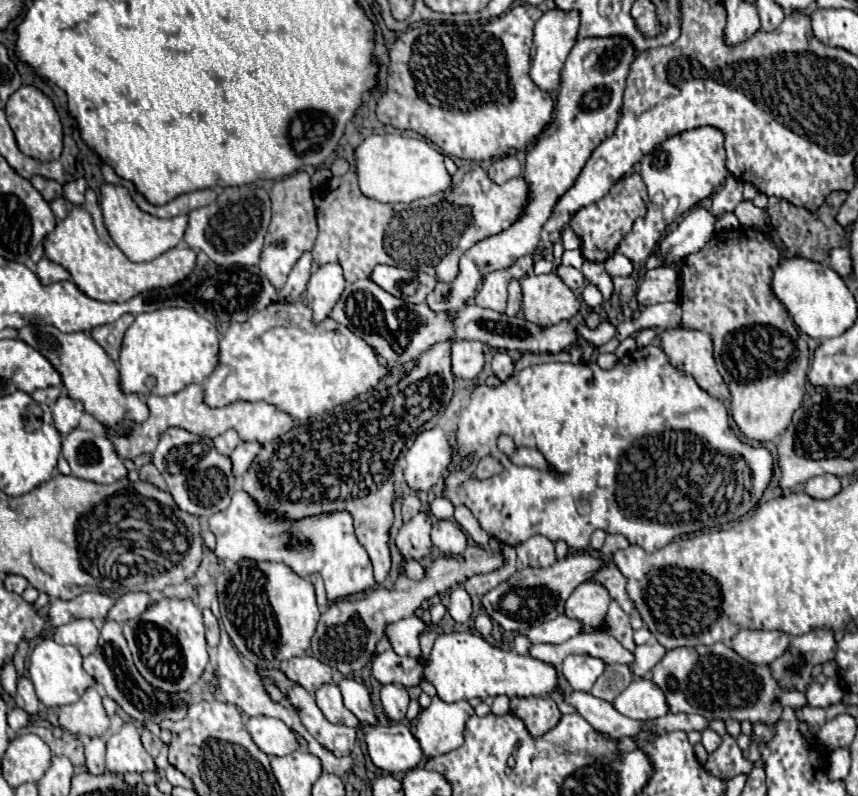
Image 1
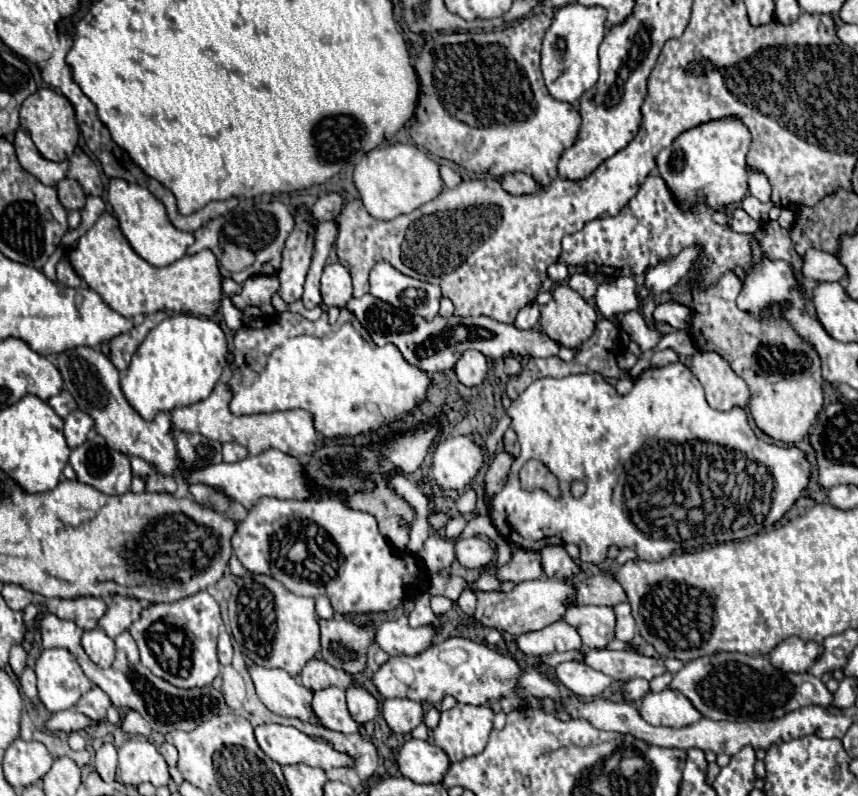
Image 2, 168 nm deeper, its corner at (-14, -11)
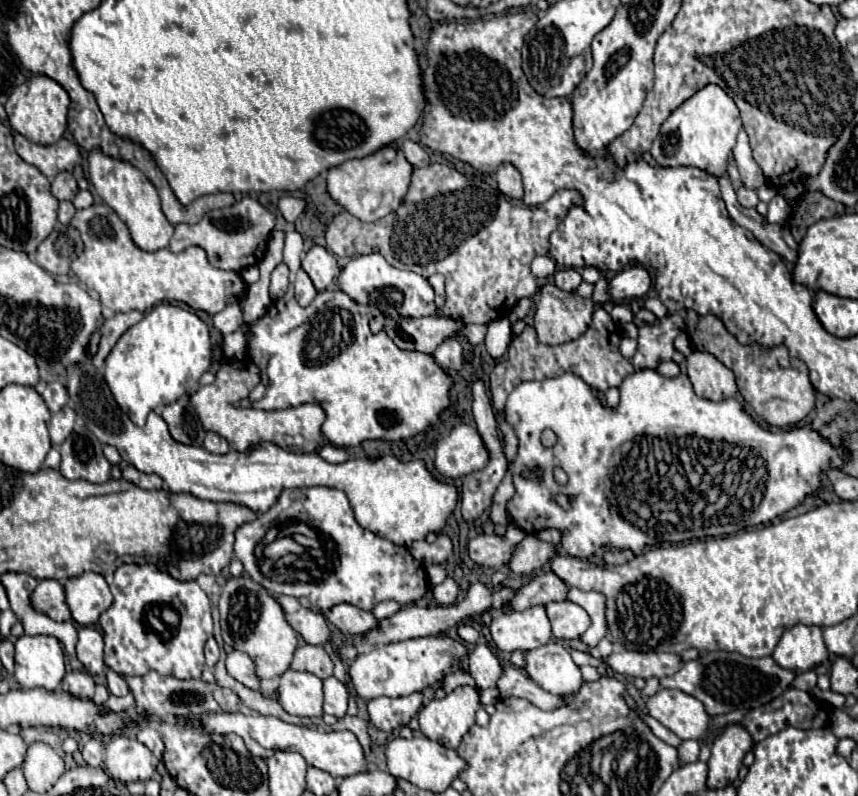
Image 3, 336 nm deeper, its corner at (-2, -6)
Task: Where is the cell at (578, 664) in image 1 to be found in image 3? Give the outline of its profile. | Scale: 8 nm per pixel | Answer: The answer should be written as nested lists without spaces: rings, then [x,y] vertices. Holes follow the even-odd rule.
[[[556,639],[542,647],[524,651],[524,663],[528,677],[554,695],[570,695],[584,683],[568,649]]]

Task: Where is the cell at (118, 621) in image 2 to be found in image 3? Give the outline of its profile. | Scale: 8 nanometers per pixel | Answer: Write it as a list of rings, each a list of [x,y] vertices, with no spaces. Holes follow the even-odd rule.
[[[82,573],[62,581],[70,615],[80,625],[98,623],[102,611],[112,605],[112,593],[100,573]]]

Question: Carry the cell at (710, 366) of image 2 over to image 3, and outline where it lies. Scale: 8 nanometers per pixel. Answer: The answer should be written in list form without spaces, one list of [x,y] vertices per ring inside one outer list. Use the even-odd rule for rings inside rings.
[[[694,351],[686,357],[686,367],[698,397],[710,401],[724,401],[736,395],[738,389],[734,373],[728,367],[724,367],[714,355],[706,351]]]

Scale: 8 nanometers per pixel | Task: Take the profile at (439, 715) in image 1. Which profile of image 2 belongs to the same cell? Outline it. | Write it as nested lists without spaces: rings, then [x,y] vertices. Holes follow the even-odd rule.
[[[456,704],[452,710],[442,712],[440,724],[432,730],[434,744],[446,752],[450,762],[458,762],[468,756],[476,756],[488,744],[488,736],[492,732],[492,718],[494,718],[494,712],[488,706]]]

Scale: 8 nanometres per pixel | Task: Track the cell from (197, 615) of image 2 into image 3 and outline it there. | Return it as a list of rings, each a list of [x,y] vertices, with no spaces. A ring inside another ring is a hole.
[[[124,563],[114,571],[110,583],[110,593],[114,597],[112,605],[100,615],[98,625],[104,635],[104,661],[110,669],[126,675],[146,675],[148,669],[158,671],[160,675],[176,679],[200,679],[204,669],[204,643],[212,635],[212,609],[208,595],[200,589],[196,581],[178,581],[168,571],[160,571],[154,565],[136,565]]]

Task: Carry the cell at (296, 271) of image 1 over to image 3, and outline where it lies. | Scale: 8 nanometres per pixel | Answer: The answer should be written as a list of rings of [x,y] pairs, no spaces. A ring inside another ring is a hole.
[[[298,271],[294,289],[296,289],[296,301],[298,301],[302,307],[310,305],[310,303],[314,301],[314,297],[318,295],[318,291],[316,291],[316,287],[312,285],[310,277],[306,275],[306,271]]]

